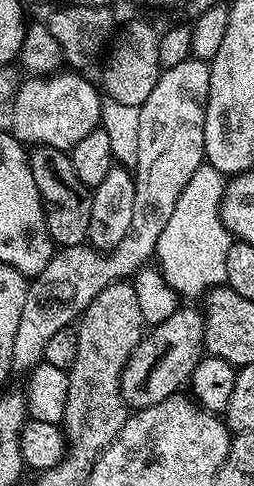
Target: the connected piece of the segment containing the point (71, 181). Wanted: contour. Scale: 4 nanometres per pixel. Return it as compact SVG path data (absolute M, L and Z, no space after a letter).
M37 146L29 152L29 165L44 202L48 233L56 247L80 246L88 237L92 191L75 175L72 155L66 149Z

